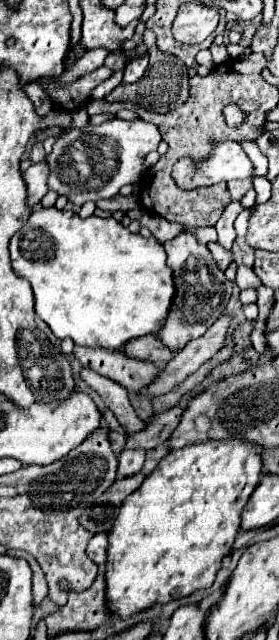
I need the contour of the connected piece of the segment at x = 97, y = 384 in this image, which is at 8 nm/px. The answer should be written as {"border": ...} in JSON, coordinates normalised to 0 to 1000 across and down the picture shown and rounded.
{"border":[[[294,577],[287,589],[366,620],[373,633],[416,648],[423,661],[452,670],[452,677],[502,677],[530,661],[495,655],[495,648],[480,645],[466,627],[459,627],[459,611],[444,611],[423,598],[401,598],[394,592],[373,592],[366,586],[323,580],[323,577]]]}

